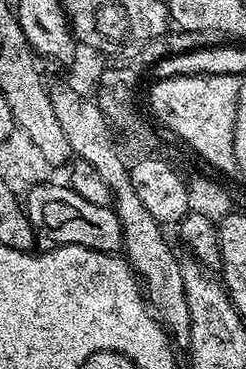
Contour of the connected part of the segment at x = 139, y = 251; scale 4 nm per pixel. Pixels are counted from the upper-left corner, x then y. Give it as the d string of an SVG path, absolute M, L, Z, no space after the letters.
M66 85L61 91L49 90L48 96L54 105L54 113L58 116L58 125L62 125L66 141L70 141L73 156L82 161L90 161L90 165L98 169L106 185L110 185L112 207L122 225L123 254L136 272L151 306L166 324L169 336L177 344L187 344L190 333L190 309L186 305L186 289L182 281L180 259L172 252L171 245L164 240L165 228L157 223L154 217L150 217L150 212L143 207L138 193L134 193L132 172L129 164L124 164L123 157L116 152L110 122L103 115L95 98L80 96L71 86Z

